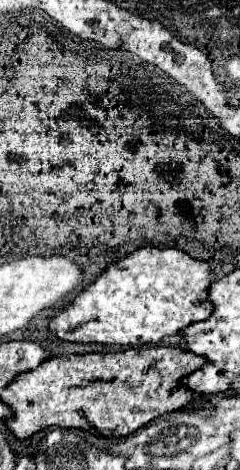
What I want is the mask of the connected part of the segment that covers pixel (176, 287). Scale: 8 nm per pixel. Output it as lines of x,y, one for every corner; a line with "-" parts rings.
142,247
110,265
48,327
56,337
74,343
158,345
164,337
178,335
190,323
208,319
212,313
212,301
208,299
212,281
208,261
194,259
174,247

